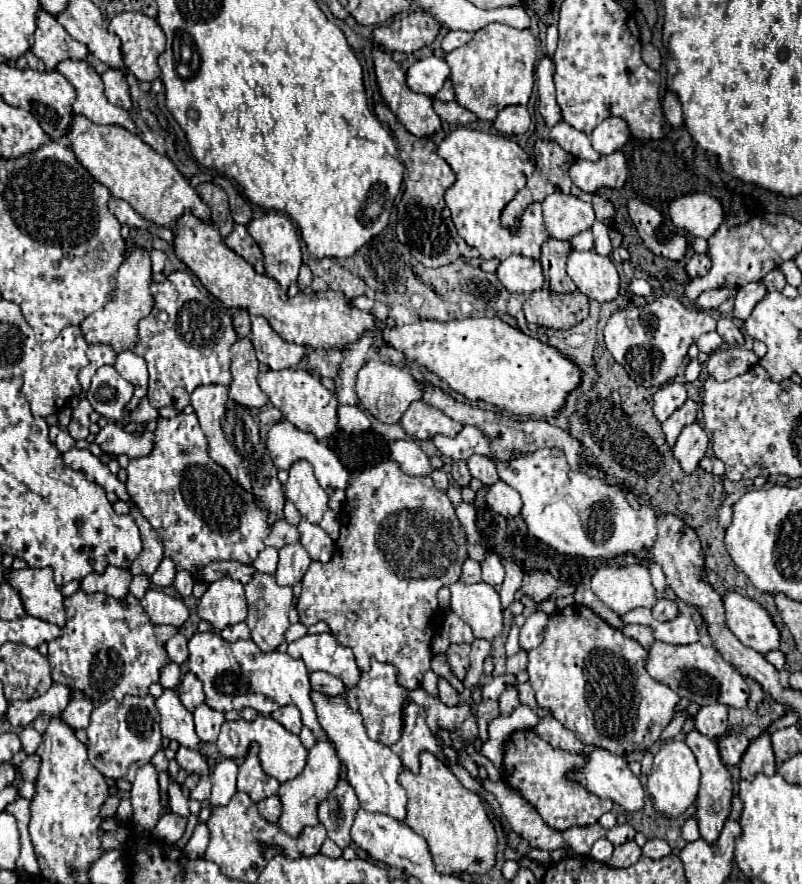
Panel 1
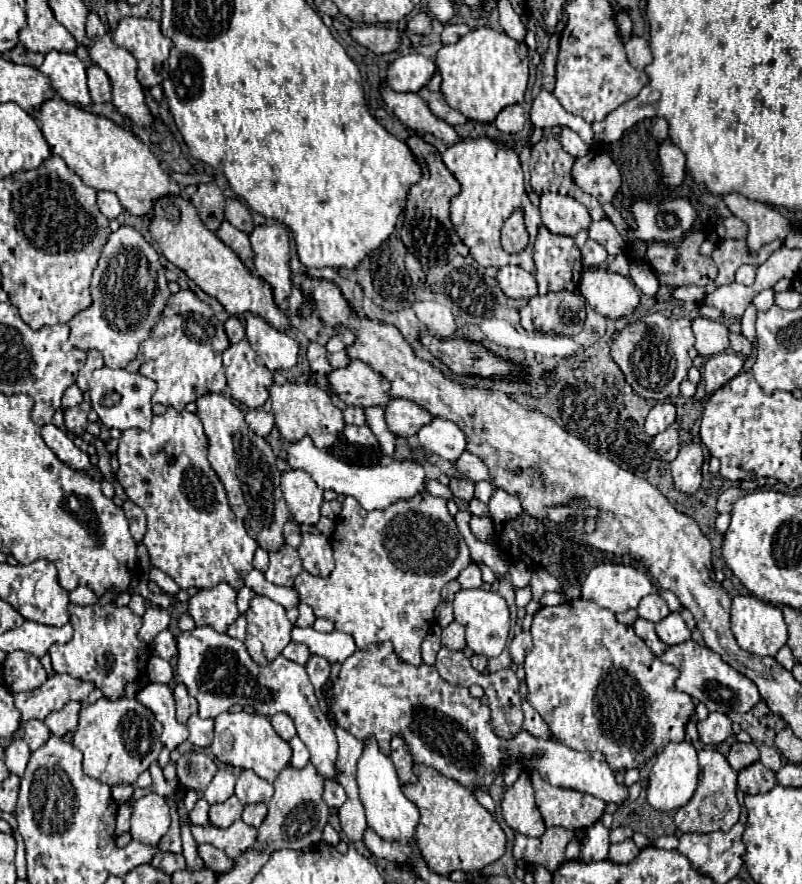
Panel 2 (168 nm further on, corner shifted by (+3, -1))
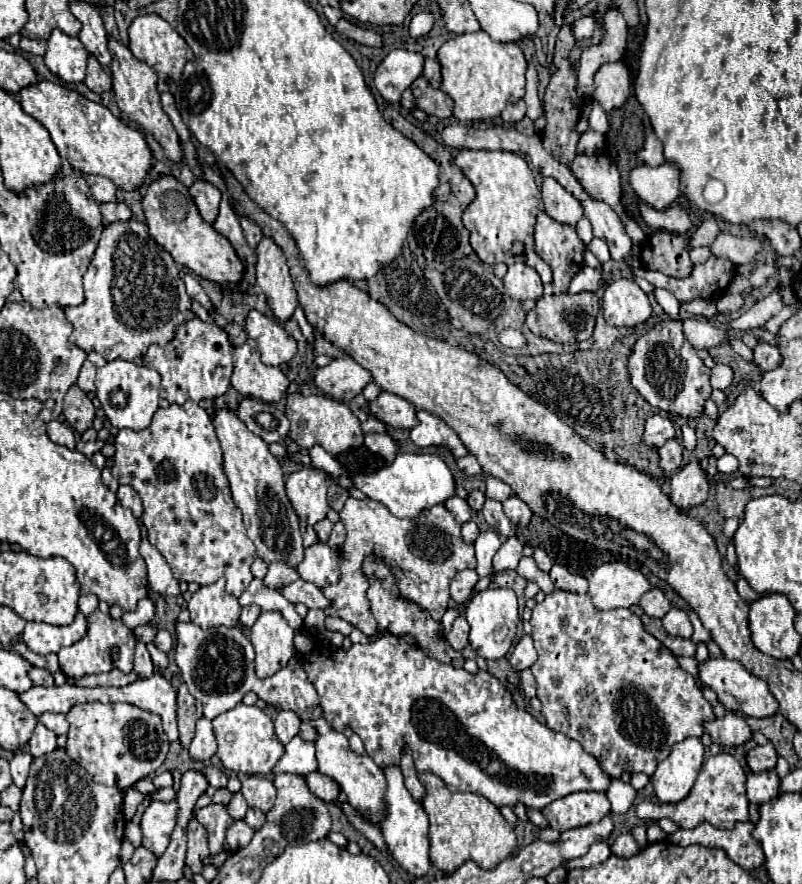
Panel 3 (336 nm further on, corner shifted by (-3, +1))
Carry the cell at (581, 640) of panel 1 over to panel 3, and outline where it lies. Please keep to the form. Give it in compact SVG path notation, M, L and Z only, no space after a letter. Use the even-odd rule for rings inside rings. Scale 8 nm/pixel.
M553 591L543 603L535 605L531 625L531 637L539 655L531 665L531 673L537 679L537 697L543 703L541 715L547 727L579 741L587 753L599 759L611 779L619 779L625 771L653 775L675 743L687 737L701 737L703 725L715 719L693 675L679 667L675 655L649 635L641 619L629 609L601 611L591 603L589 595Z

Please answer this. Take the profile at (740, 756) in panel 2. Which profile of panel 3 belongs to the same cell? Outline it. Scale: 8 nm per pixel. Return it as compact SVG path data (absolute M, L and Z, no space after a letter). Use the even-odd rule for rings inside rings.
M771 743L767 745L757 745L755 749L751 749L747 753L747 765L751 771L755 773L761 773L761 771L769 771L775 767L775 761L777 761L777 753L773 749Z

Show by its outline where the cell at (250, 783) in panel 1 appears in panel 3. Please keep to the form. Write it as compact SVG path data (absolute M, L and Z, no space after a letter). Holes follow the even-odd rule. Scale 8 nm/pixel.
M251 775L243 781L243 789L241 789L245 801L249 807L253 809L261 809L261 811L269 811L271 805L275 803L275 785L273 781L259 777L259 775Z

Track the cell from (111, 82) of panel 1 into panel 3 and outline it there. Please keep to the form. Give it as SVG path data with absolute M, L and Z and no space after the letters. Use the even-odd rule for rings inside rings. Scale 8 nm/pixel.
M89 55L85 85L87 85L93 93L111 91L111 77L105 73L105 69L99 65L99 61L97 61L93 55Z

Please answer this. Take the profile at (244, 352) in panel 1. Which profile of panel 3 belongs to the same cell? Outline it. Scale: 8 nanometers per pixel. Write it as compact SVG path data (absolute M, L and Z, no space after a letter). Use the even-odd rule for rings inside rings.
M247 339L245 345L233 351L235 369L231 375L231 385L243 397L251 397L265 403L277 403L285 397L289 379L279 367L263 365L259 359L257 343Z

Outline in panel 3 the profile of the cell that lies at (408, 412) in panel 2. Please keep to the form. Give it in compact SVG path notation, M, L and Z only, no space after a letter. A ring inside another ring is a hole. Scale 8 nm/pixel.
M383 391L369 407L379 421L391 425L393 429L413 429L419 423L415 407L407 399L393 393Z

